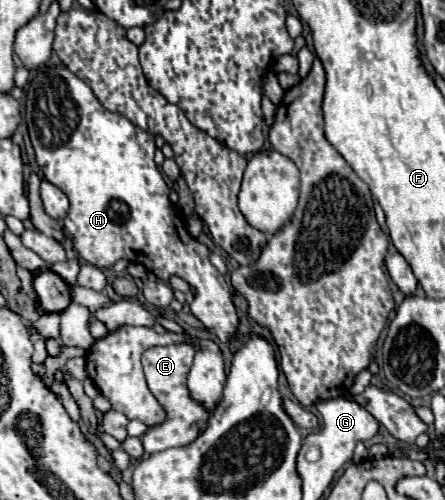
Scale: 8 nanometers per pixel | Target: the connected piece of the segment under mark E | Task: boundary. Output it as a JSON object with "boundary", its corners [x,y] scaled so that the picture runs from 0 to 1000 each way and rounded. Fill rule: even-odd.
{"boundary":[[[404,684],[404,688],[382,688],[382,692],[346,692],[346,696],[324,700],[319,708],[317,724],[328,760],[333,760],[333,776],[373,824],[373,840],[355,852],[333,856],[333,864],[319,872],[319,888],[333,908],[351,908],[391,892],[396,896],[422,892],[454,868],[454,856],[463,856],[472,820],[458,808],[440,804],[427,792],[427,780],[418,772],[418,752],[431,732],[431,716],[445,700],[454,700],[454,692],[440,684]]]}

